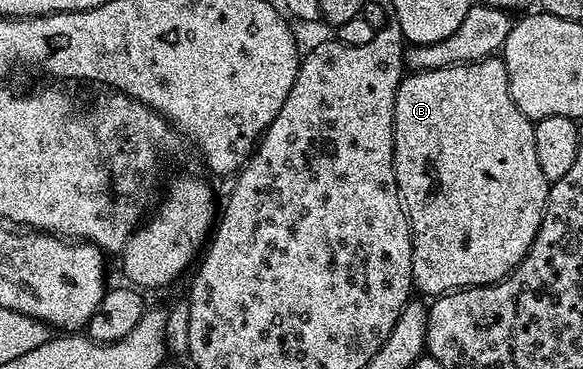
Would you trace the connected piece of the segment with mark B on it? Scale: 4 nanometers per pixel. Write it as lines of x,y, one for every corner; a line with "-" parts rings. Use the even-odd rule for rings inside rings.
490,57
480,59
477,63
461,63
458,67
440,67
434,71
409,73
402,78
395,93
393,164
401,205
409,219
409,231
413,234
413,286
418,292
421,290
428,297
436,297
448,295
451,291
462,291
464,287
489,287
492,283
500,283
507,278
525,260
525,254
529,252
539,233
551,186
550,180
543,177
543,169
539,169
539,156
535,154
534,126
534,120
528,119
511,97
504,58

